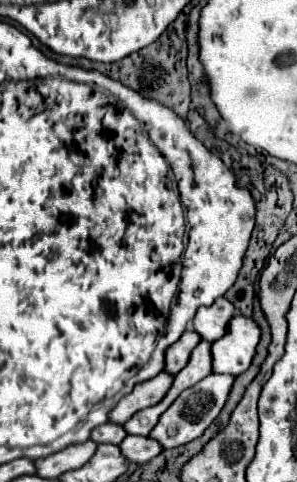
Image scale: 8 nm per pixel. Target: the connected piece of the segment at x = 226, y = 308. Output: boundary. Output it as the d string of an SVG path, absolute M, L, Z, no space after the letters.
M215 300L215 304L199 308L197 316L193 320L195 332L201 332L203 340L219 340L221 336L225 336L229 320L235 316L235 306L227 300Z

